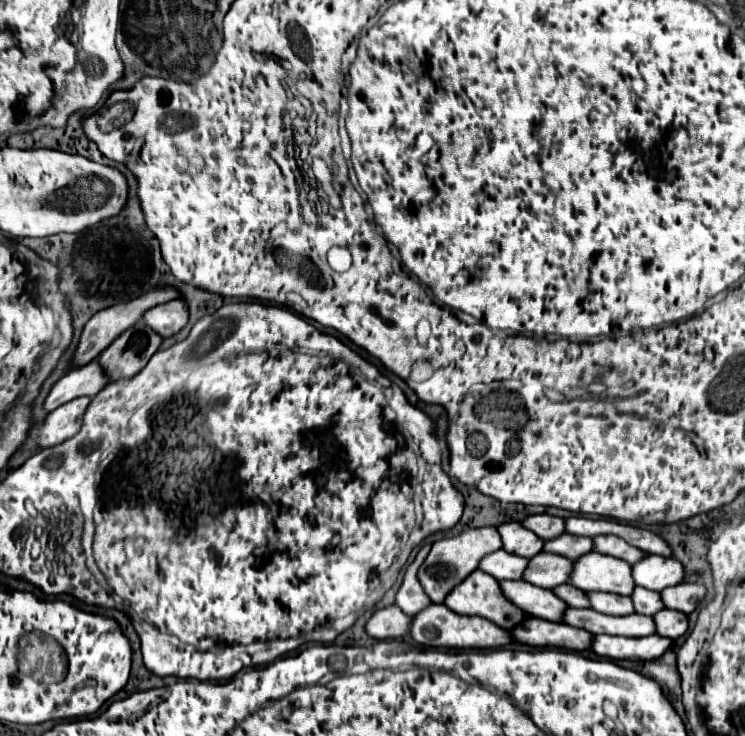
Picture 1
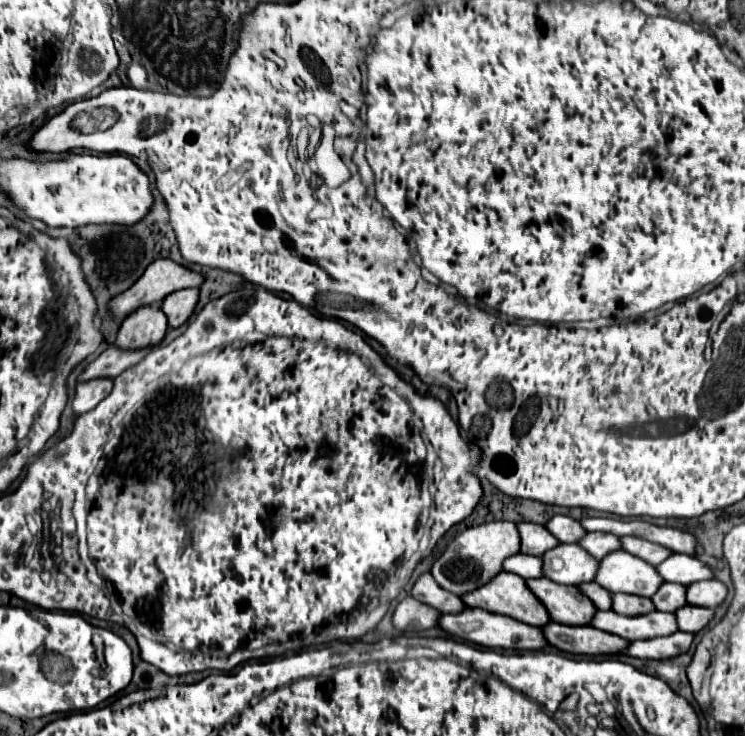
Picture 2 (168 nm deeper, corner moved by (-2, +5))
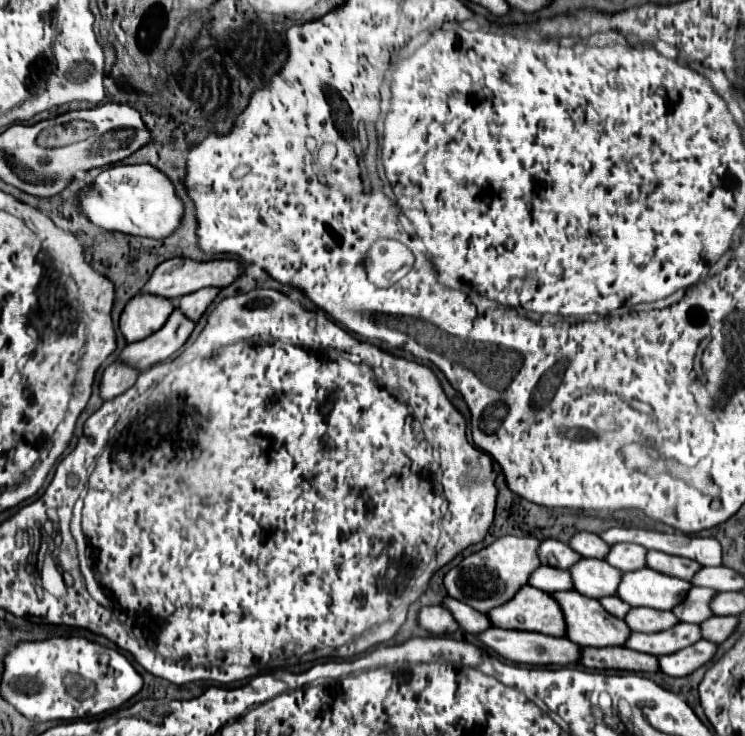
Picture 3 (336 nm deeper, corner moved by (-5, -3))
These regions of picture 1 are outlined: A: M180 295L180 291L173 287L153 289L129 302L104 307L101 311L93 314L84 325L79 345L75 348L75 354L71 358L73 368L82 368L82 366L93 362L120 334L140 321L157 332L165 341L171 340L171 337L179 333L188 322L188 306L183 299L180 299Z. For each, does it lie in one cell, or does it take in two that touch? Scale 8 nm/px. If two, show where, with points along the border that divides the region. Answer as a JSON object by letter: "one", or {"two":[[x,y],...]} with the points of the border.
{"A":{"two":[[179,299],[170,299],[154,305],[142,315],[142,320]]}}

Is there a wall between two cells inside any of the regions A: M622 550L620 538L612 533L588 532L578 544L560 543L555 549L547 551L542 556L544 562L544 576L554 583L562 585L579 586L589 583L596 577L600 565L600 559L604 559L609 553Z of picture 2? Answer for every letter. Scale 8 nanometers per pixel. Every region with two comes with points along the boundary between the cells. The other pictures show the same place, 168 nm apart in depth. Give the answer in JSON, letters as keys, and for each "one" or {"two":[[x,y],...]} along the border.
{"A":{"two":[[578,543],[595,559],[599,560]]}}

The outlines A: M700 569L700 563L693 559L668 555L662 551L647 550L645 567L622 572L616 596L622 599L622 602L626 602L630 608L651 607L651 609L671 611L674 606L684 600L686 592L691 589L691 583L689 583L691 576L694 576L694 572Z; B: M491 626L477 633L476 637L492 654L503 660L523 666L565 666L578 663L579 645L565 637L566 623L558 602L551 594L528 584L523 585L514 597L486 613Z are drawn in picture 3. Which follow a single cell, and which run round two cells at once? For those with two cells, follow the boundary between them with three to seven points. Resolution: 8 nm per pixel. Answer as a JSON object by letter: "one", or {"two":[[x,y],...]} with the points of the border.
{"A":{"two":[[646,566],[670,576],[689,581]]},"B":{"two":[[491,626],[531,630],[552,636],[564,636]]}}

